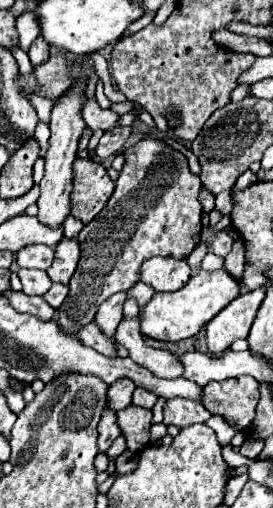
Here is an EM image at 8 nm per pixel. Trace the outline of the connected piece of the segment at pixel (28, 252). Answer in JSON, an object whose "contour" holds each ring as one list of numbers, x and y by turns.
{"contour":[[35,244,27,246,17,252,17,264,21,268,37,268,37,270,47,270,55,260,55,252,47,248,45,244]]}

